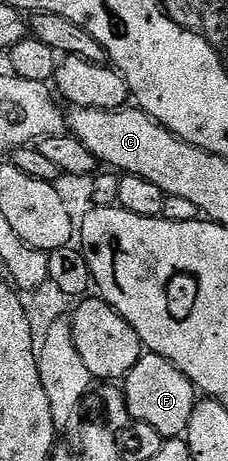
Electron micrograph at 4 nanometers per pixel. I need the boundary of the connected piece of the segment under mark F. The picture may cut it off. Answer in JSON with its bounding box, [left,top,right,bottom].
[124,354,196,438]

